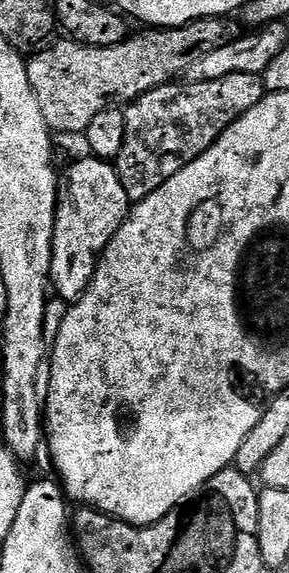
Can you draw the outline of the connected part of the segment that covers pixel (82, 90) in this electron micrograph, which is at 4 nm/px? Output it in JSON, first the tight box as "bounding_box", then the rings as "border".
{"bounding_box":[27,16,231,134],"border":[[[208,16],[174,28],[149,26],[141,30],[145,32],[134,31],[129,39],[115,46],[100,48],[61,38],[58,44],[53,42],[42,47],[36,54],[28,57],[27,63],[31,90],[35,90],[35,99],[39,101],[39,106],[43,110],[43,118],[47,118],[47,126],[54,133],[77,132],[77,134],[84,134],[87,126],[91,126],[91,118],[95,118],[95,114],[100,114],[102,110],[128,106],[143,94],[150,92],[151,89],[184,77],[190,60],[203,54],[211,54],[211,50],[223,46],[231,39],[231,32],[225,23],[226,21],[222,17]]]}

